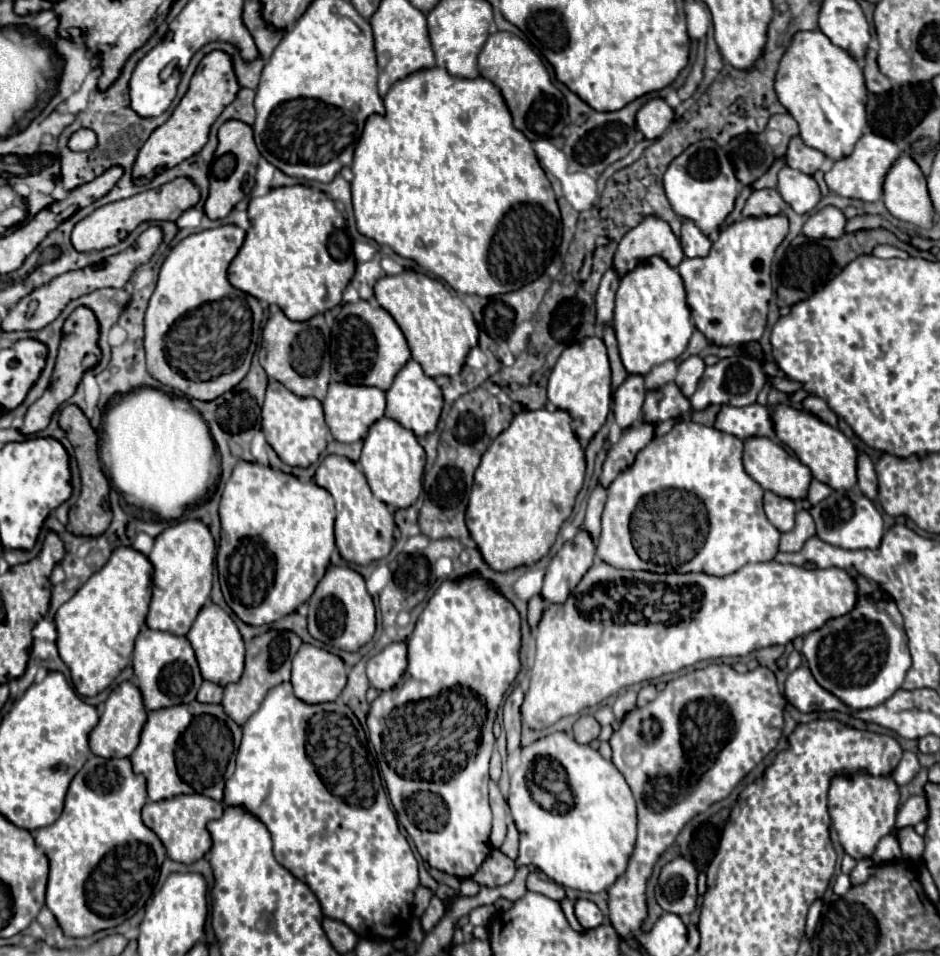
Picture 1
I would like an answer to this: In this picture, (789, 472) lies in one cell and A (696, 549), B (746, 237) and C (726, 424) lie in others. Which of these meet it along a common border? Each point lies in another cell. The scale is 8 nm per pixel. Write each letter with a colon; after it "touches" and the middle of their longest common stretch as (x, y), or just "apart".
A: touches (746, 471)
B: apart
C: touches (760, 436)

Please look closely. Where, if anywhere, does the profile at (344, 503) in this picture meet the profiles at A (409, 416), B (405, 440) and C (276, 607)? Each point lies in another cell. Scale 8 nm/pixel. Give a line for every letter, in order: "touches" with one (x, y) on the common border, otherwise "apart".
A: apart
B: touches (370, 488)
C: touches (335, 509)

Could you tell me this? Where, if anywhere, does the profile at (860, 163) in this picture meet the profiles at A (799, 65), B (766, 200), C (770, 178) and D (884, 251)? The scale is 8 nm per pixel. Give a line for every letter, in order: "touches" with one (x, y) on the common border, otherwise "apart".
A: touches (852, 149)
B: apart
C: apart
D: apart

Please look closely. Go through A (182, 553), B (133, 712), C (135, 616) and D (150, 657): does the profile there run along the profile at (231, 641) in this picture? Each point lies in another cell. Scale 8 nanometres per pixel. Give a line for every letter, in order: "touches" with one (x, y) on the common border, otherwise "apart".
A: touches (196, 617)
B: apart
C: apart
D: touches (196, 657)

